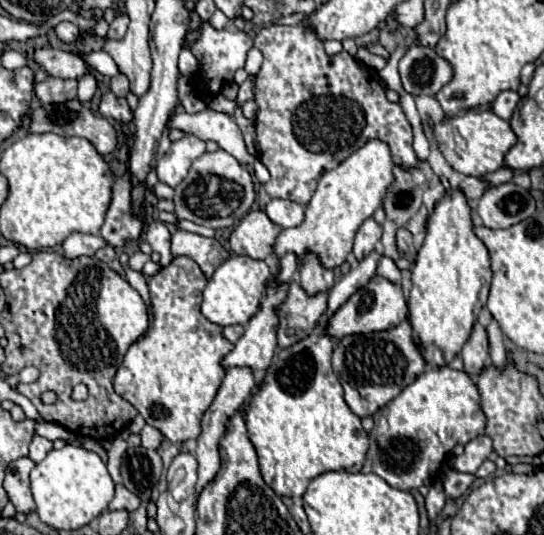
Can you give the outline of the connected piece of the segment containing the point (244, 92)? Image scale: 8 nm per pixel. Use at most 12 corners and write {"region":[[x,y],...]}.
{"region":[[249,75],[247,81],[239,85],[237,105],[253,99],[255,77]]}

